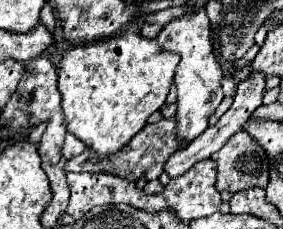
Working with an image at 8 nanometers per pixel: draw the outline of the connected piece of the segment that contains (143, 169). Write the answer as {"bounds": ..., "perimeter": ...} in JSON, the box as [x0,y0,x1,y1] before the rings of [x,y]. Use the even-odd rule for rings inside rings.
{"bounds":[64,116,184,180],"perimeter":[[[176,116],[174,118],[162,118],[156,124],[146,124],[134,138],[132,142],[128,142],[126,146],[122,146],[118,152],[110,154],[110,156],[98,156],[96,152],[92,152],[90,148],[86,148],[86,152],[82,152],[82,156],[74,156],[74,160],[66,160],[64,162],[64,170],[66,172],[110,172],[110,174],[118,174],[124,176],[128,180],[138,180],[146,174],[148,180],[156,180],[162,172],[164,172],[164,164],[166,160],[178,152],[182,148],[184,142],[178,140],[176,136]]]}

